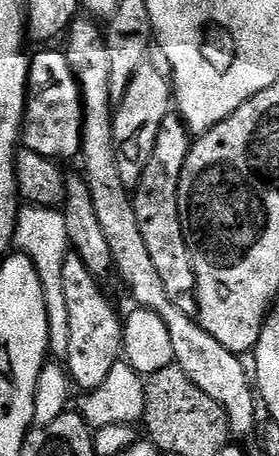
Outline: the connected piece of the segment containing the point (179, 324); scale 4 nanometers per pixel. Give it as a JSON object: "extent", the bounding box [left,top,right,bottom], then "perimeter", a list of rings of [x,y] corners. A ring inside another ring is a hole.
{"extent":[65,17,260,439],"perimeter":[[[76,17],[66,35],[68,38],[65,53],[69,60],[69,68],[73,68],[73,76],[77,80],[79,91],[83,94],[83,148],[81,151],[83,167],[81,167],[81,173],[89,184],[89,196],[93,196],[93,208],[97,212],[97,220],[101,220],[101,229],[105,232],[105,240],[109,243],[111,255],[115,261],[114,269],[117,274],[119,270],[120,276],[123,277],[123,282],[127,285],[132,300],[135,301],[134,305],[152,310],[165,322],[166,331],[169,332],[169,337],[173,342],[174,365],[179,366],[181,372],[185,372],[185,376],[189,376],[189,380],[193,380],[193,384],[197,384],[197,388],[201,388],[201,392],[205,392],[205,396],[217,400],[217,404],[223,406],[232,435],[236,439],[247,438],[255,430],[255,421],[259,418],[260,410],[257,405],[257,390],[253,385],[253,380],[249,376],[245,376],[245,368],[241,368],[238,354],[229,352],[229,348],[225,348],[225,344],[217,344],[217,340],[213,340],[213,336],[209,336],[209,332],[205,332],[205,328],[200,326],[192,315],[181,312],[181,308],[177,308],[173,304],[173,300],[169,300],[161,276],[157,273],[157,267],[154,266],[152,258],[149,257],[145,239],[141,237],[141,227],[137,224],[135,203],[129,193],[129,187],[121,181],[121,172],[117,169],[117,152],[113,140],[115,116],[110,96],[109,52],[107,51],[107,39],[104,31],[101,26],[99,30],[99,26],[100,23],[90,17]]]}

